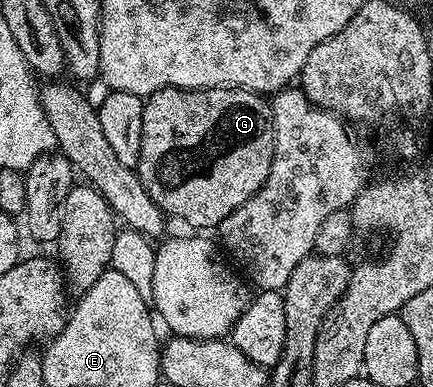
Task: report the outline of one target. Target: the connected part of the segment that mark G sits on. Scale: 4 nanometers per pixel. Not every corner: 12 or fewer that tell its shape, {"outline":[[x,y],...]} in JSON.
{"outline":[[244,88],[144,99],[139,180],[218,229],[269,178],[271,105]]}

